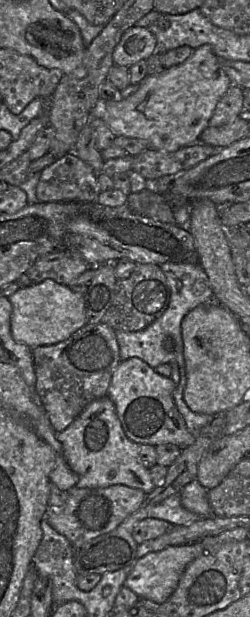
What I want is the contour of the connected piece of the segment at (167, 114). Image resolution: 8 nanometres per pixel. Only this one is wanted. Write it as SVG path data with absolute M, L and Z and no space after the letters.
M203 45L194 50L182 64L161 74L147 76L139 83L138 90L129 97L117 102L104 102L98 99L96 116L101 118L116 136L141 139L147 142L148 147L155 150L174 152L199 142L201 133L210 126L210 119L218 103L232 85L220 65L220 58L210 45Z

